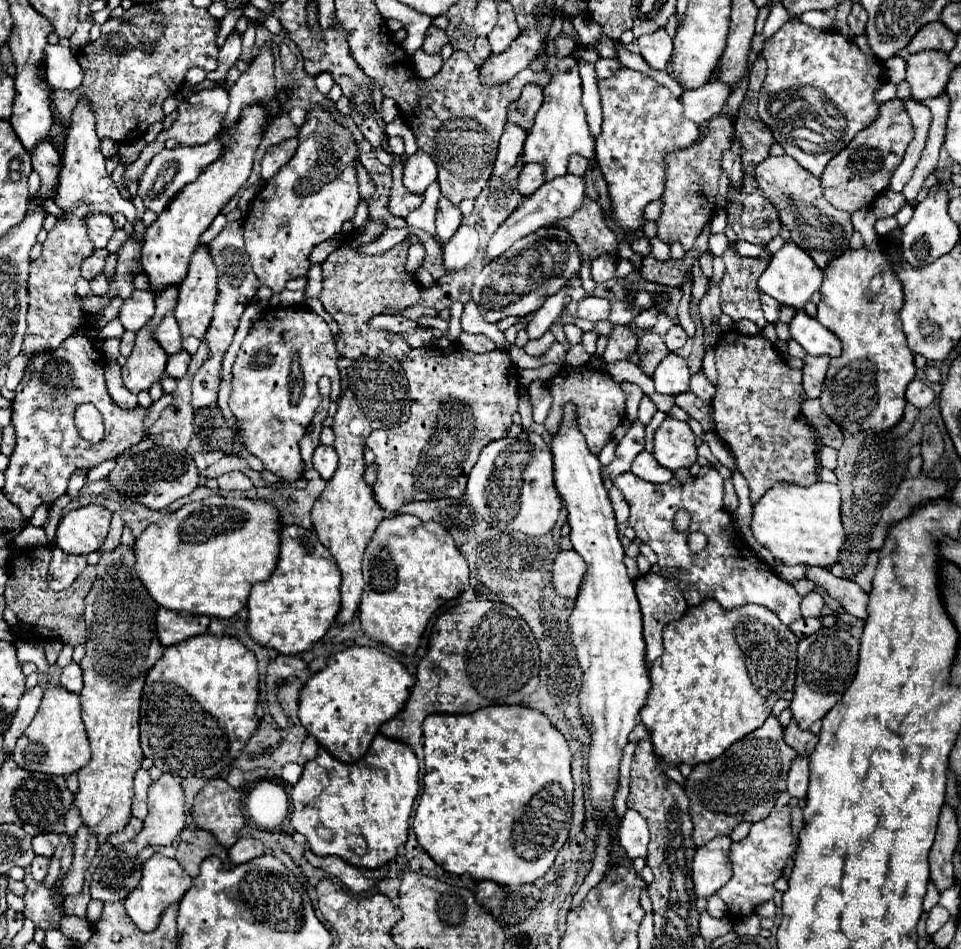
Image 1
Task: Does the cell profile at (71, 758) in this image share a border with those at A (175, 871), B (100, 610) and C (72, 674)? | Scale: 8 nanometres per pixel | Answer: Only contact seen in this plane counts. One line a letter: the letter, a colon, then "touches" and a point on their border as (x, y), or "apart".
A: apart
B: touches (86, 733)
C: touches (68, 689)

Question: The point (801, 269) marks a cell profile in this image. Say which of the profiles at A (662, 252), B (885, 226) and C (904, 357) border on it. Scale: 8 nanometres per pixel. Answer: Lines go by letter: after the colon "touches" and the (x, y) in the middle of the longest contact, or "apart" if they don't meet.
A: apart
B: apart
C: touches (823, 279)

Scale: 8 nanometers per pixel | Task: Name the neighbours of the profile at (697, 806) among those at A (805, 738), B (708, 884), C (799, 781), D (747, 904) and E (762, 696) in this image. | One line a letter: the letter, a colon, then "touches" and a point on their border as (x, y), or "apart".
A: touches (788, 744)
B: touches (712, 839)
C: touches (788, 771)
D: touches (764, 817)
E: touches (733, 742)

